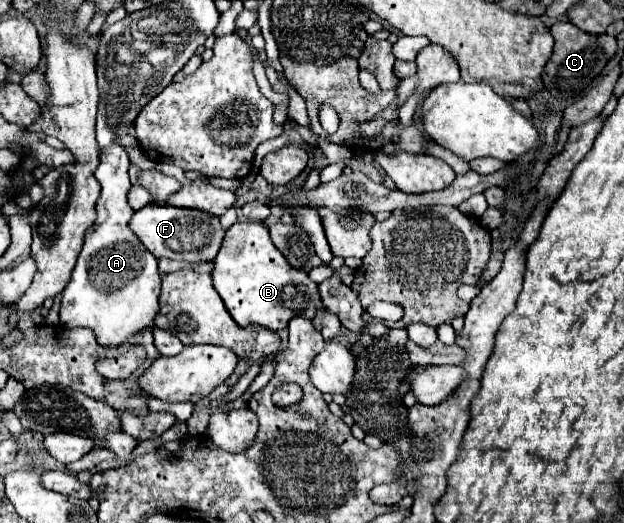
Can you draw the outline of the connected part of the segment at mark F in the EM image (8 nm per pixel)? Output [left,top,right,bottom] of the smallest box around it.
[130,203,226,265]

